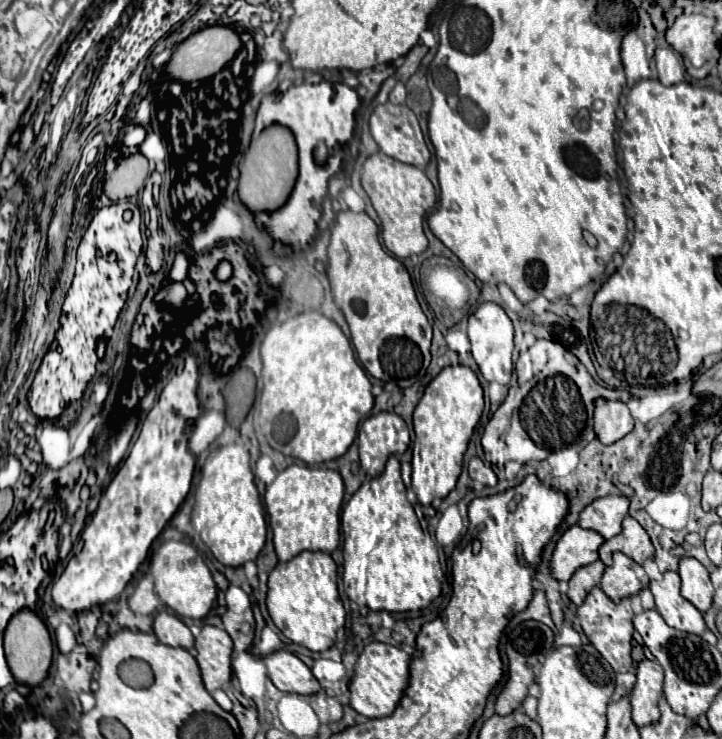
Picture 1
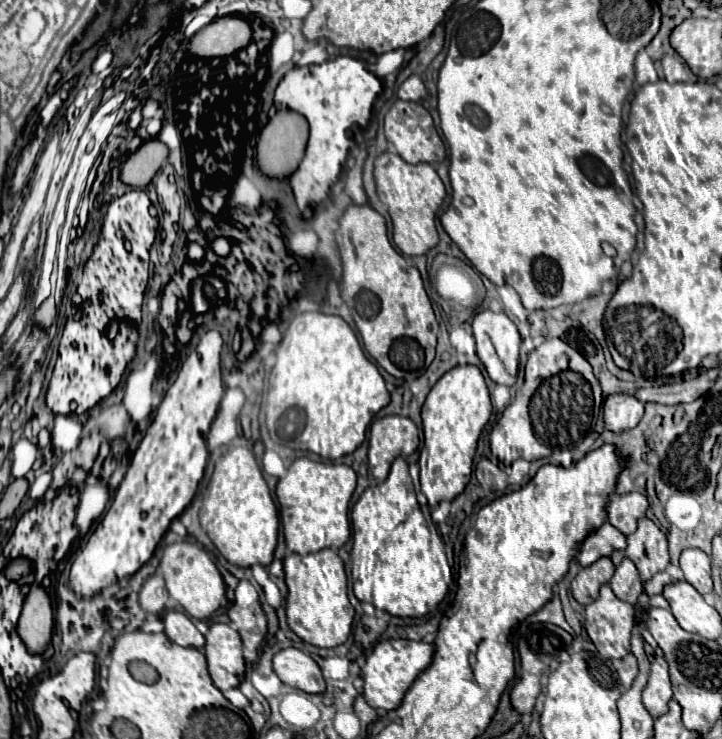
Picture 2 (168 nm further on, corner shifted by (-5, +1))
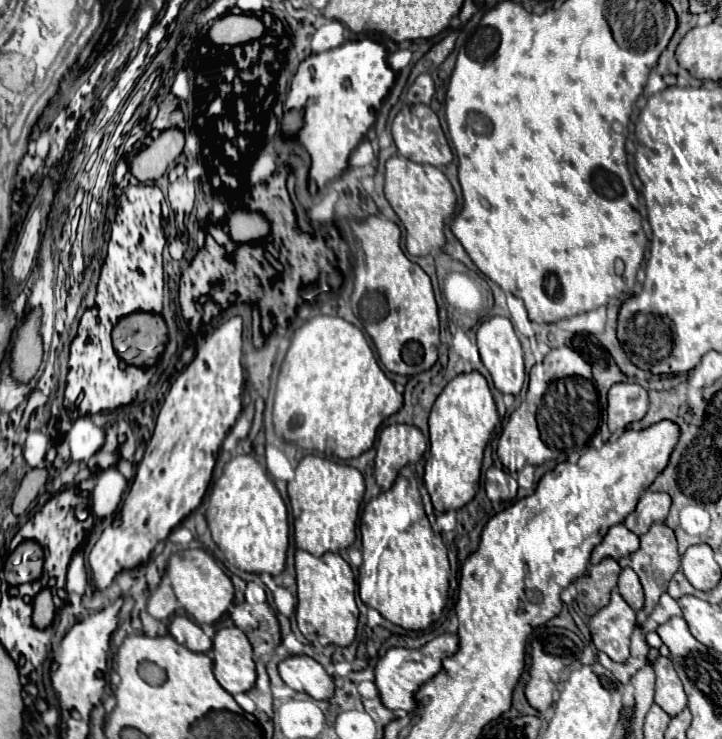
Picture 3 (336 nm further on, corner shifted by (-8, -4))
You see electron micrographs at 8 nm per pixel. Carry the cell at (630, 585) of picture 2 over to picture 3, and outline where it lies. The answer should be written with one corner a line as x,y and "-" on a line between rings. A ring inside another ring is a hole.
630,567
622,569
622,573
620,573
620,577
618,577
618,591
620,591
622,599
634,611
638,611
644,605
644,593
642,593
640,579
638,579
638,575

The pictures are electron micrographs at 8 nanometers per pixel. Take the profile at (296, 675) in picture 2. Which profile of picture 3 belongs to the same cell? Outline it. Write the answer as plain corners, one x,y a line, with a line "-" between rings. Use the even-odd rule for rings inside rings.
292,655
280,661
278,665
282,681
294,691
308,693
314,699
330,699
334,697
332,677
324,671
324,667
308,655

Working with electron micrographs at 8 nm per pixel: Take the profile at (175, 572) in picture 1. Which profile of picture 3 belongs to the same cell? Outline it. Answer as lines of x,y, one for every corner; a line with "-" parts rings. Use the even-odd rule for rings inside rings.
184,549
176,551
168,559
168,569
166,569
172,589
176,593
178,603
194,617
196,623
214,623
220,615
225,614
234,599
234,587
228,575
220,569
216,559
206,553
204,549

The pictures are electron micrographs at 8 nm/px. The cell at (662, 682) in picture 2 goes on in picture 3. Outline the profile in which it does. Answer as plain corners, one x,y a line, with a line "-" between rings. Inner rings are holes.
658,657
654,661
654,671
656,671
654,703
660,705
660,709
666,711
670,717
676,717
686,707
686,695
674,671
674,665
668,657

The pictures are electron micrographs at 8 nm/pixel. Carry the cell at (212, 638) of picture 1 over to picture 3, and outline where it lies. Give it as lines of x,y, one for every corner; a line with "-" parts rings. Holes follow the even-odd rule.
220,629
212,639
214,653
214,677
230,693
244,693
256,681
252,645
248,637
238,629

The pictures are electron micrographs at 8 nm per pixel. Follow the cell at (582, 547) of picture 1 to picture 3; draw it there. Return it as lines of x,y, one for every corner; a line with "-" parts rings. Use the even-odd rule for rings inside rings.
618,523
608,529
604,541
592,551
590,563
596,565
604,557
612,557
618,561
620,557
626,557
626,555
634,553
636,549
638,549
638,537
632,531
628,531
622,523

